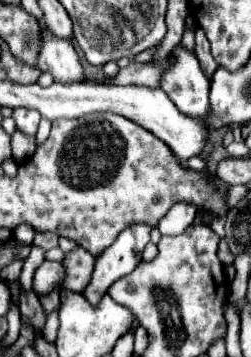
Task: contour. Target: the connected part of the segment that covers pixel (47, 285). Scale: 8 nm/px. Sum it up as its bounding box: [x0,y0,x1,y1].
[33,260,65,294]

